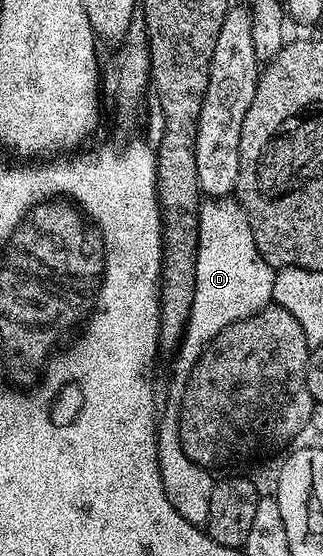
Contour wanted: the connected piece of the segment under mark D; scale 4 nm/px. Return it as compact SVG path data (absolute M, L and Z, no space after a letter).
M234 197L207 198L200 201L193 304L183 337L179 339L174 351L175 363L171 370L175 375L171 378L171 395L167 398L167 407L164 410L162 407L155 432L157 460L161 468L161 484L165 484L165 496L169 496L169 504L173 504L173 508L177 508L177 512L189 524L200 528L207 525L213 477L211 478L212 471L208 467L198 466L196 462L189 460L189 456L185 456L185 448L181 448L179 403L183 388L203 351L224 328L243 318L253 317L269 305L275 275L273 267L265 261L261 252L257 252L249 220Z

